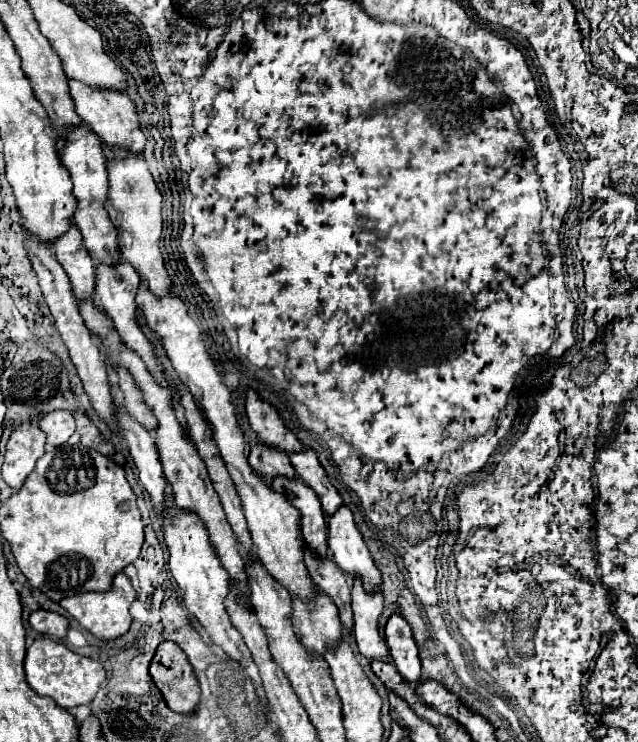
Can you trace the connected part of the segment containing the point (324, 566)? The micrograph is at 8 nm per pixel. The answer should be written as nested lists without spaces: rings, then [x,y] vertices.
[[[304,549],[304,561],[312,575],[312,581],[332,599],[332,603],[340,611],[342,625],[352,633],[352,603],[350,603],[350,583],[348,577],[332,563],[332,561],[318,561],[308,549]]]

